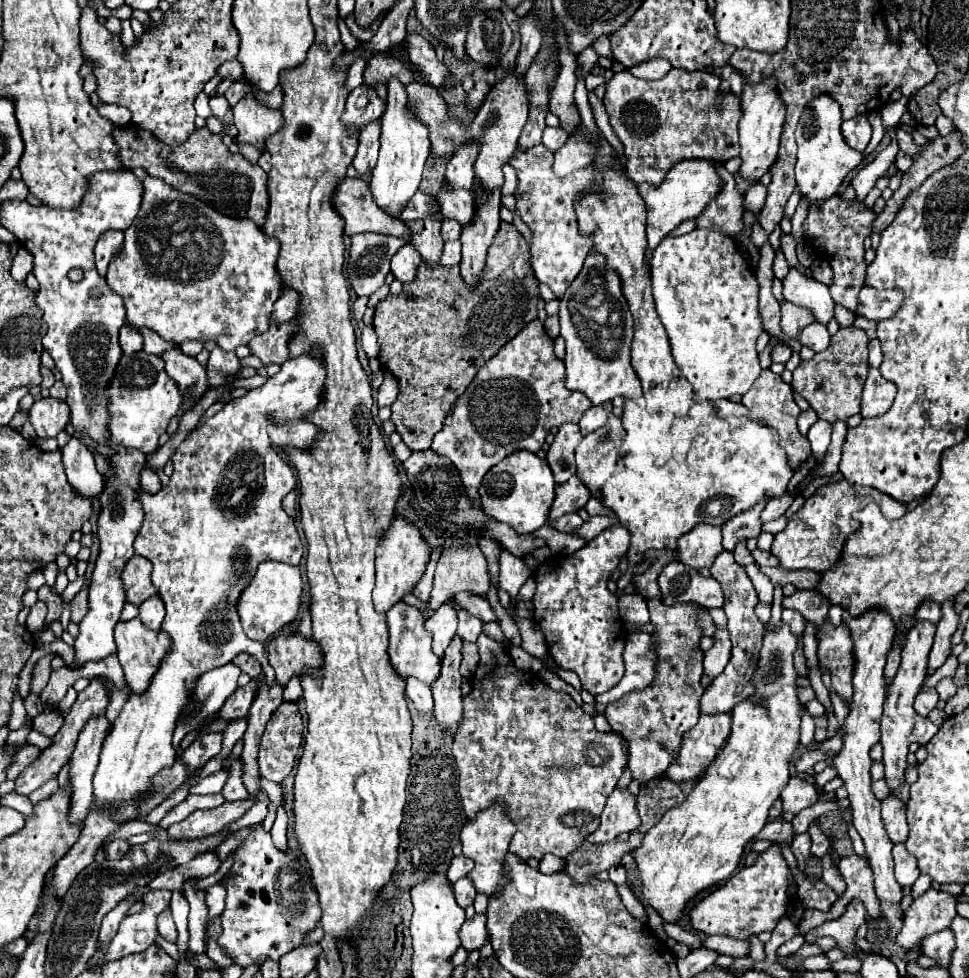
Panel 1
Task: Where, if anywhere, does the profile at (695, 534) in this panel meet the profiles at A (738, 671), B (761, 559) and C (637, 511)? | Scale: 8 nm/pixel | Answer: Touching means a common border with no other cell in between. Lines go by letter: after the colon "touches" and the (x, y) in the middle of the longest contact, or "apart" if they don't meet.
A: touches (715, 558)
B: apart
C: touches (693, 527)

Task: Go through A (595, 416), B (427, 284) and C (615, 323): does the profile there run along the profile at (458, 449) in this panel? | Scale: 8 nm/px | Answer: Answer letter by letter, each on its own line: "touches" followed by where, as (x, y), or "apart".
A: touches (583, 413)
B: touches (473, 378)
C: touches (572, 389)

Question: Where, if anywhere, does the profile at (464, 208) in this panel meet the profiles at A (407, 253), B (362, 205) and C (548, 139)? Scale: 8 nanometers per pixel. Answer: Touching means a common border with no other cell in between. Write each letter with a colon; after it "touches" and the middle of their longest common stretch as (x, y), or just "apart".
A: apart
B: apart
C: apart

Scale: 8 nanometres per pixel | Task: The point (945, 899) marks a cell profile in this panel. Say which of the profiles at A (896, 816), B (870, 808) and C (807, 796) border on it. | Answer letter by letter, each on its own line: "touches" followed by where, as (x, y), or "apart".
A: apart
B: touches (897, 936)
C: apart

